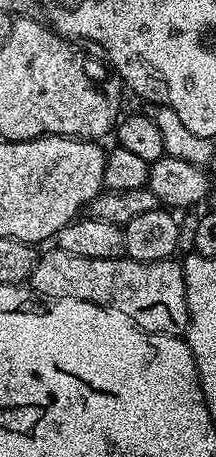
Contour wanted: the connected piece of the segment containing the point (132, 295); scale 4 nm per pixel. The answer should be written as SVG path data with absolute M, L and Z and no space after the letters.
M59 246L53 251L42 250L33 266L31 287L36 294L46 299L78 299L94 303L100 307L110 307L123 313L130 321L144 331L155 331L159 335L180 336L189 326L189 310L185 296L185 269L176 258L170 257L159 261L135 261L128 257L120 259L100 259L99 257L75 257Z

